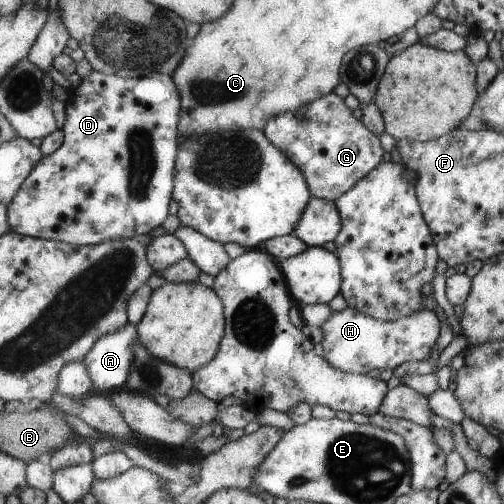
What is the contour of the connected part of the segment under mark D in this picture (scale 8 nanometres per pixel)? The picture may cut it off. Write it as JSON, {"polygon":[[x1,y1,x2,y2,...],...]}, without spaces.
{"polygon":[[94,71,88,77,83,78,76,87,71,87,69,91,69,100,65,102,65,123,61,128,66,134,64,145,52,155,43,155,40,163,33,169,33,172,29,173,28,179,21,186,13,202,8,205,11,230,23,236,63,241,77,246,101,244,111,239,130,239,157,230,169,218,169,204,174,199,176,162,181,143,177,142,180,134,180,130,177,130,177,124,179,124,181,96,179,96,179,90,175,86,173,77,152,72,144,77,125,78]]}

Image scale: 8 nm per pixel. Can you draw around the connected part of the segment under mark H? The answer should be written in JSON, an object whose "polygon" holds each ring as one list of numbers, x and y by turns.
{"polygon":[[347,306,340,311,333,311,321,329,324,336,321,342,323,356,330,364,346,373,365,375,373,368,380,371,395,370,407,360,429,360,431,348,441,332,441,320,431,307,398,321,385,322]]}

